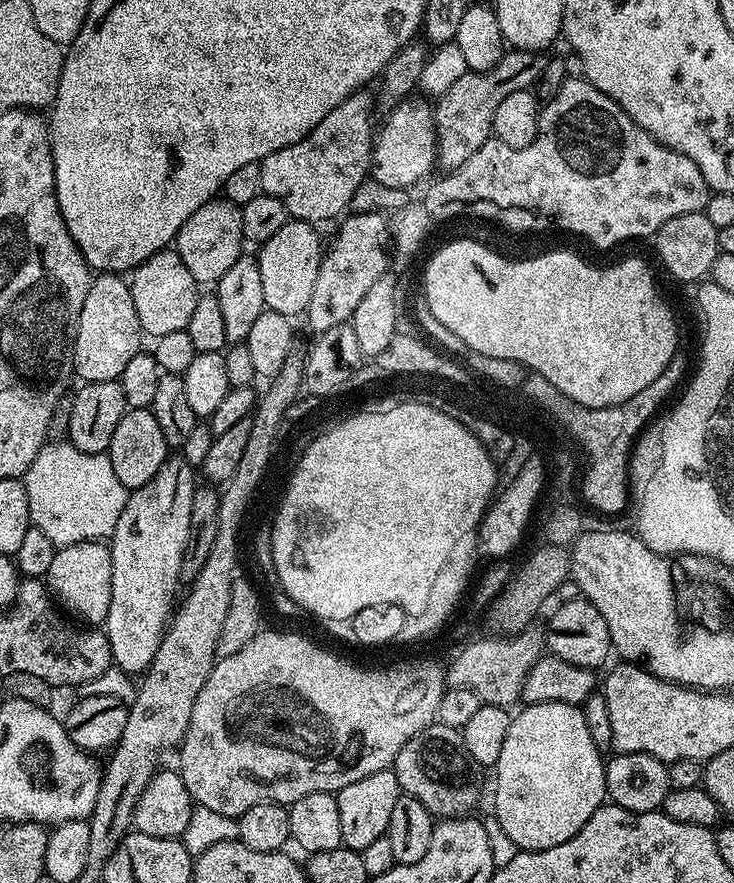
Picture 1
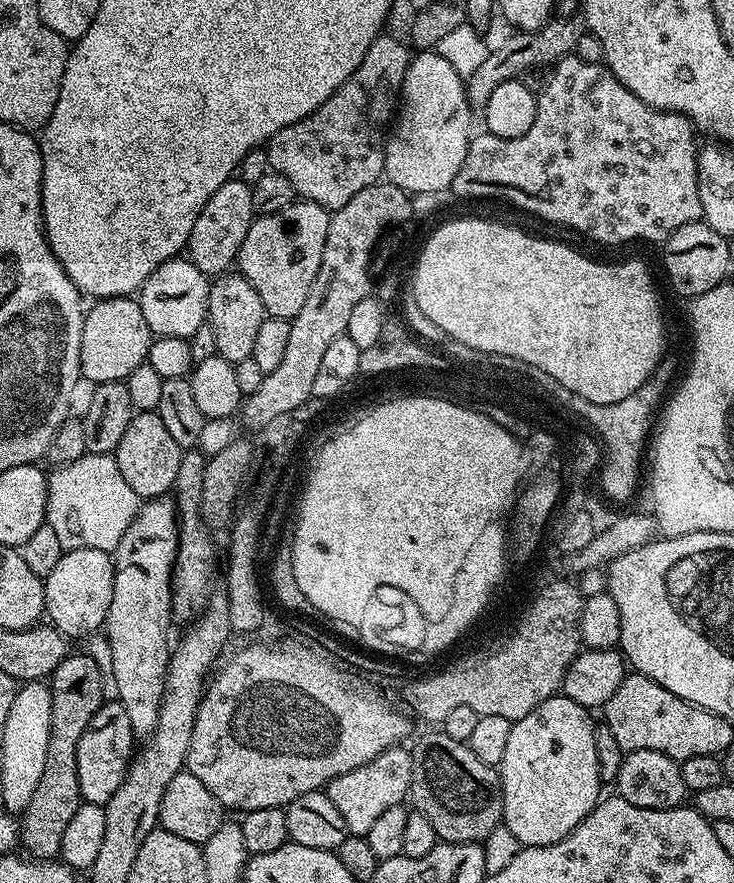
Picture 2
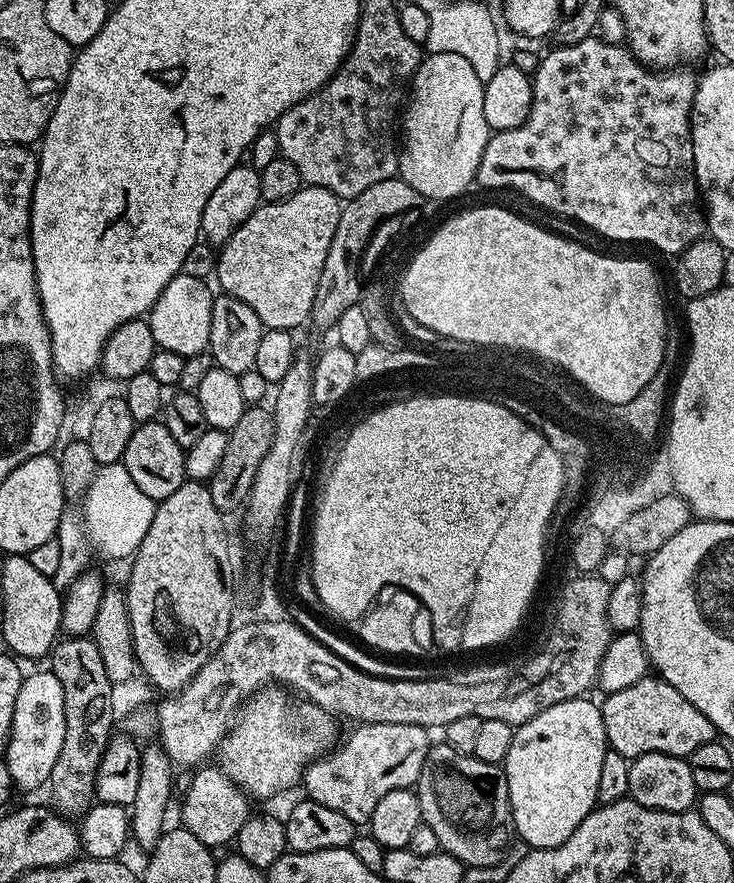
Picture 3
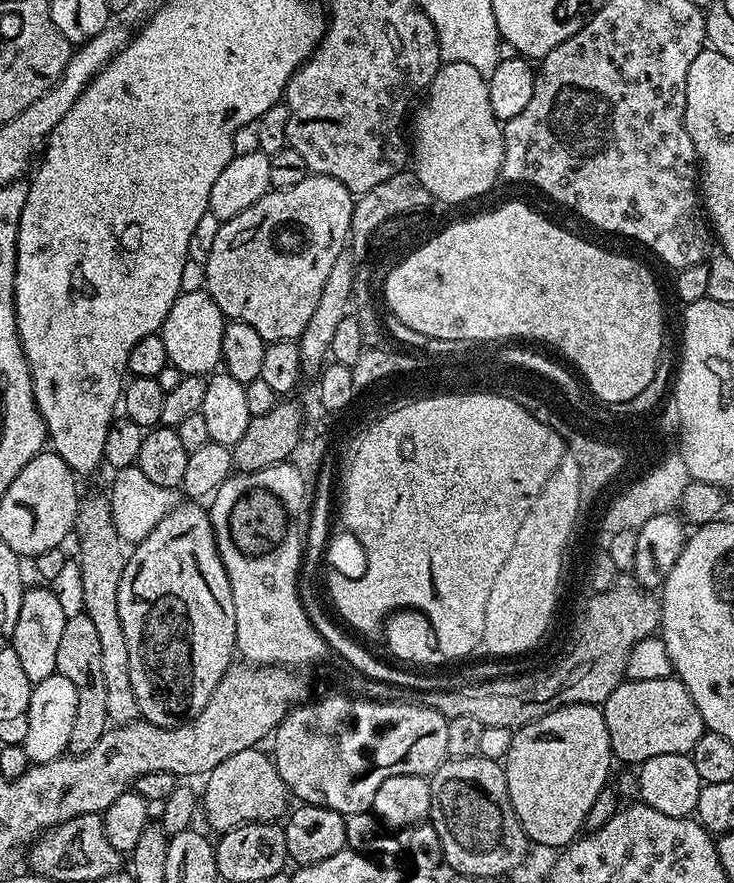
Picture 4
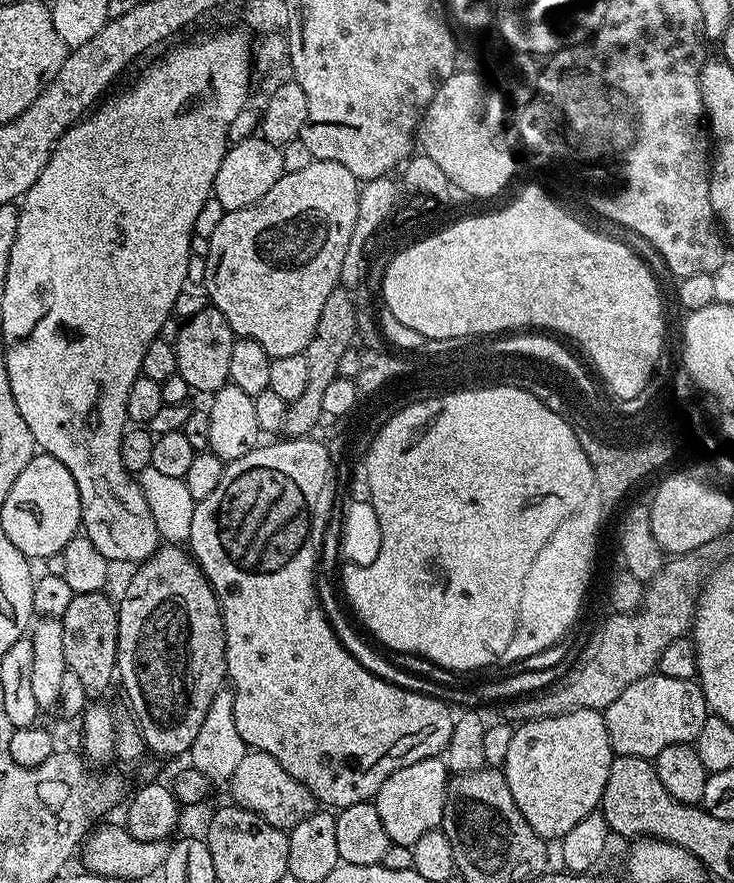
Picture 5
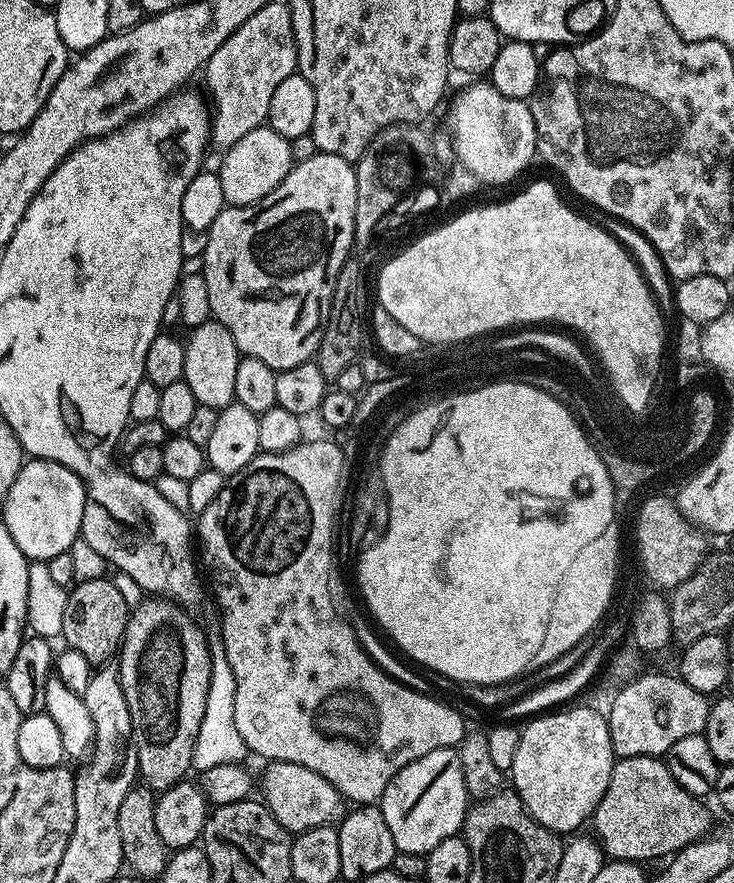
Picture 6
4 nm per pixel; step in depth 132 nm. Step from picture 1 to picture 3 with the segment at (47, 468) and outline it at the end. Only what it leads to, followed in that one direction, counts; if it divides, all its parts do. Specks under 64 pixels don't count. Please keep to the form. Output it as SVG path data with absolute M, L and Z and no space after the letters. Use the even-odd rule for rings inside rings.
M124 463L106 464L97 471L90 490L84 496L82 523L91 543L100 547L102 555L127 561L142 546L142 538L146 538L146 530L150 530L150 522L154 522L156 505L157 501L146 498L146 494L138 490Z

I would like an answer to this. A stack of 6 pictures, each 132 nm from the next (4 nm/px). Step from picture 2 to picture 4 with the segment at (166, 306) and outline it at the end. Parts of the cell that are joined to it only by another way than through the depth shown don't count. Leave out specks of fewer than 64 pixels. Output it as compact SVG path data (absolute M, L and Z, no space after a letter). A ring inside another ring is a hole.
M207 290L200 292L181 291L179 298L170 306L159 335L166 346L168 362L185 376L208 376L221 367L222 334L226 317Z

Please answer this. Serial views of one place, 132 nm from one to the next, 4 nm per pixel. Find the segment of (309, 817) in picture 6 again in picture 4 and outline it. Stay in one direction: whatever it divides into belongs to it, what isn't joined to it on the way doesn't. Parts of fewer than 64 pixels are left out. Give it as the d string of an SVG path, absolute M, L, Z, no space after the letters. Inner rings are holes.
M259 747L238 750L238 754L230 754L226 762L218 762L218 766L214 766L214 770L207 773L203 781L204 792L202 788L202 816L208 819L209 826L216 834L226 833L231 828L237 828L239 824L270 824L279 821L279 816L281 815L281 819L289 811L290 793L278 774L276 761L267 751L260 751L264 750Z

